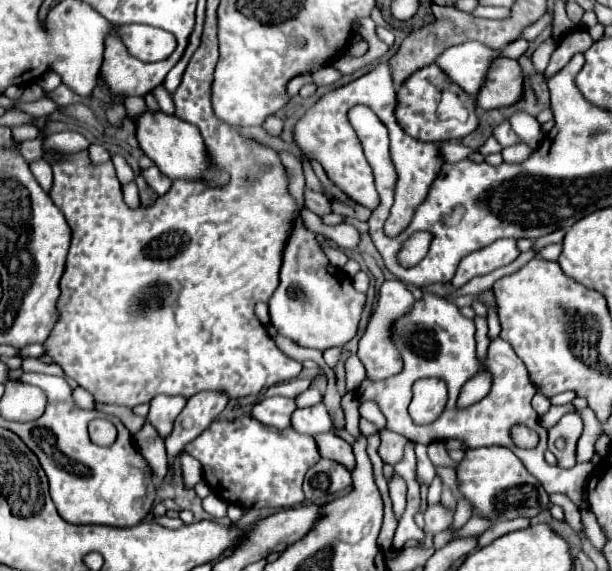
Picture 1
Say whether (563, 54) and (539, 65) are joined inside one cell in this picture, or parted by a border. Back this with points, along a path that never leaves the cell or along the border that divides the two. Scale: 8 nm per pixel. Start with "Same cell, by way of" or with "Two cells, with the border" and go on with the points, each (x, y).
Two cells, with the border (545, 73), (548, 67), (548, 63), (550, 63), (550, 57), (552, 56), (552, 53), (554, 53), (554, 51), (557, 49), (560, 40)

